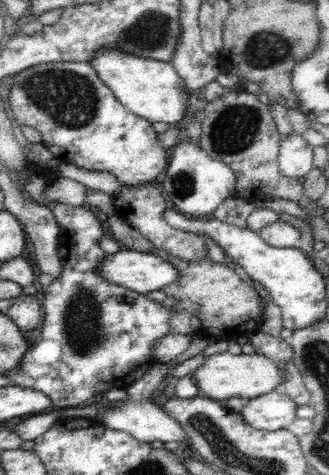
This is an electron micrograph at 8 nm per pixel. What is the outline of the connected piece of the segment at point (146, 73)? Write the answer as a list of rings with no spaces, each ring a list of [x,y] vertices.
[[[116,48],[97,49],[96,56],[88,61],[97,71],[98,77],[108,86],[118,102],[138,118],[153,123],[162,121],[171,126],[184,123],[190,95],[184,81],[171,62],[158,61],[120,52]]]

